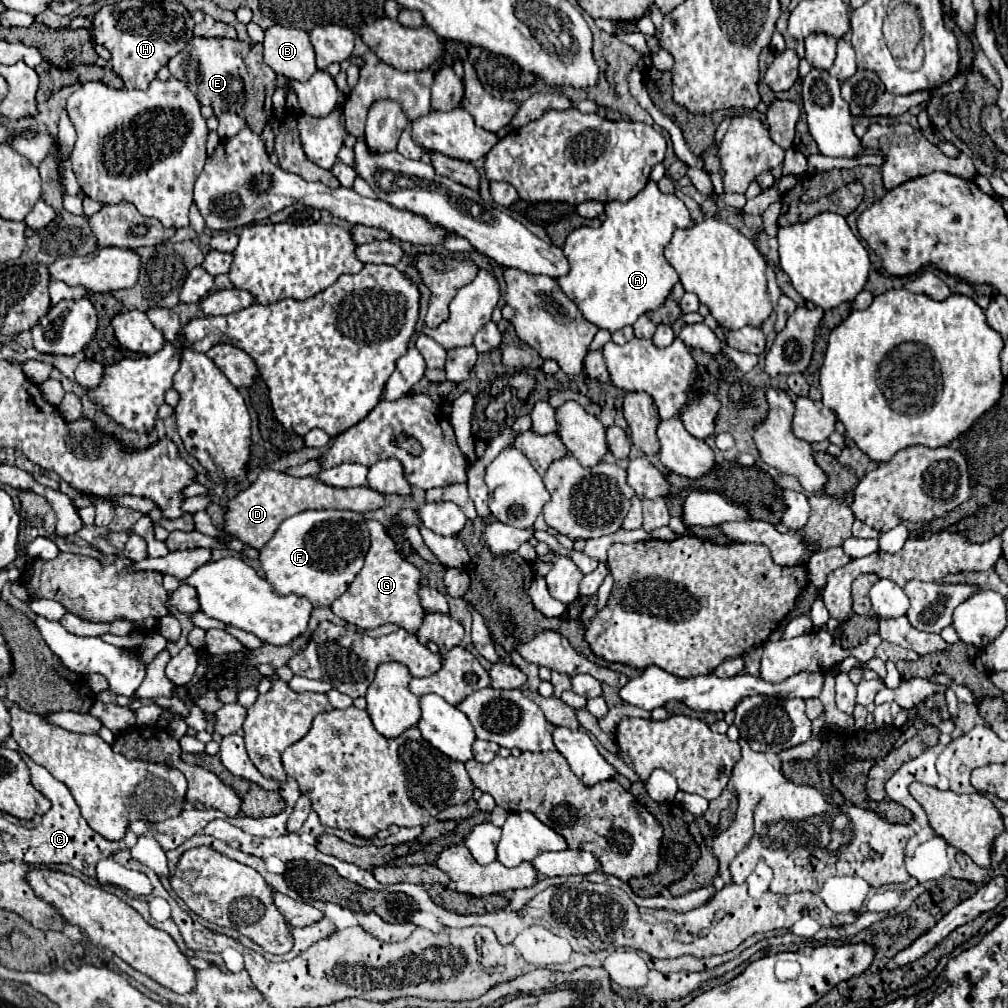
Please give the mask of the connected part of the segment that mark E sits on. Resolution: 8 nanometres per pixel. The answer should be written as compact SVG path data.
M192 38L184 52L176 54L170 62L170 76L182 80L198 98L200 104L212 106L214 116L222 112L234 112L246 118L248 128L256 134L262 132L264 124L274 116L272 94L276 90L276 72L266 66L262 58L262 44L254 48L240 40L216 40L216 38Z

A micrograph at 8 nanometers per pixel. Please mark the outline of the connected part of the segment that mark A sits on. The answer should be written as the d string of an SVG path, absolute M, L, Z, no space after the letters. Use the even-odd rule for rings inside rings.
M650 180L628 202L608 202L606 220L600 228L582 226L566 238L564 254L568 256L570 272L558 284L576 302L584 318L598 328L616 332L632 326L648 310L660 308L672 292L678 274L662 252L676 228L692 226L694 220L686 204L674 194L660 192L658 184Z

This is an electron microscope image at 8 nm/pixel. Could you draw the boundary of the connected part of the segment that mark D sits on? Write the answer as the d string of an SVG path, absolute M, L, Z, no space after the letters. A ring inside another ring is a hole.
M264 470L258 474L256 482L250 484L246 490L242 490L234 500L228 502L228 510L224 514L224 530L232 536L242 540L244 544L260 550L278 530L284 518L290 518L304 510L354 510L354 512L370 512L384 508L388 504L388 498L368 486L356 486L356 488L334 488L326 486L320 480L306 476L296 478L286 472L276 470Z

